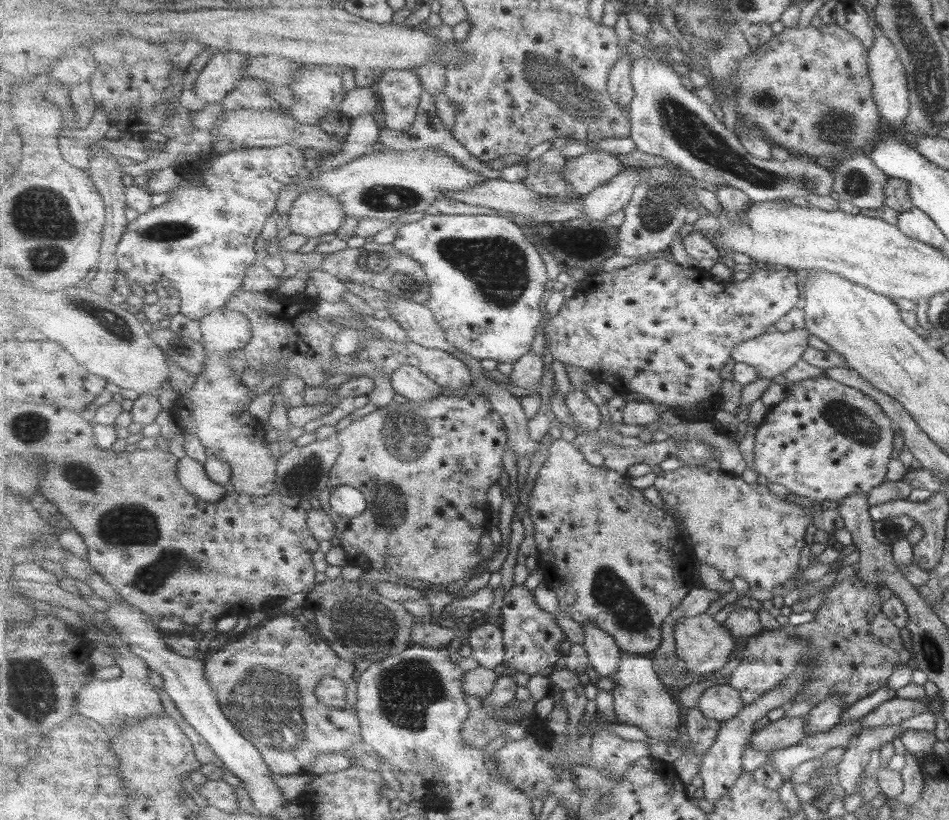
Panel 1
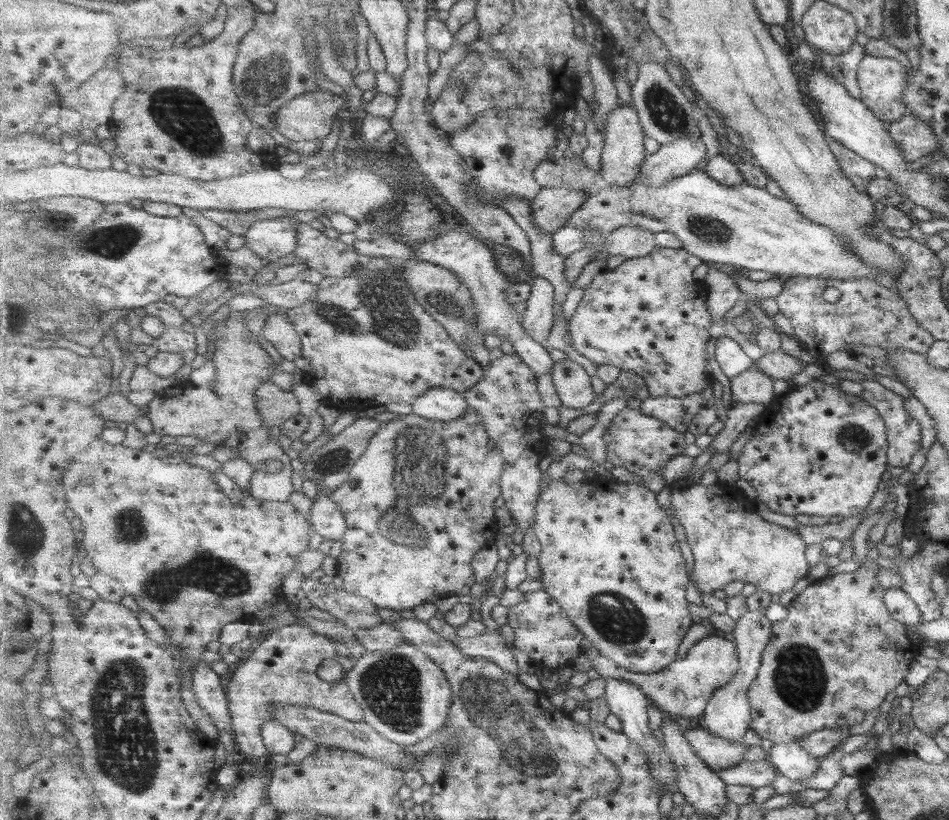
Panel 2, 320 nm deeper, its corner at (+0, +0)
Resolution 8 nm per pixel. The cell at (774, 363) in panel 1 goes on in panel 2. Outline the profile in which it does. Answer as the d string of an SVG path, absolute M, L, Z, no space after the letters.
M754 365L748 371L732 378L727 388L735 397L736 405L739 403L758 403L761 407L767 406L775 397L775 378L771 378Z

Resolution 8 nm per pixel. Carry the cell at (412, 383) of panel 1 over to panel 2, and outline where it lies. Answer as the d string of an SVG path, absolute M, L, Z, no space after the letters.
M434 386L412 404L414 415L431 420L455 420L465 415L467 409L469 406L464 394L445 386Z

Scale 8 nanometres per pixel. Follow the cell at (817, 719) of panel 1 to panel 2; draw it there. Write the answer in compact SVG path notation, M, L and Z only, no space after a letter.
M803 737L793 738L788 744L773 744L768 754L772 764L792 782L806 780L819 768L817 757L807 755L801 742Z

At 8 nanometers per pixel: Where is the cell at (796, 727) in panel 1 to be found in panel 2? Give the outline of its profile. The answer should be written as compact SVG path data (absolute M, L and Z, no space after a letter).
M702 724L688 725L685 737L705 764L717 772L743 762L743 754L749 749L744 743L727 741L727 738L711 733Z

